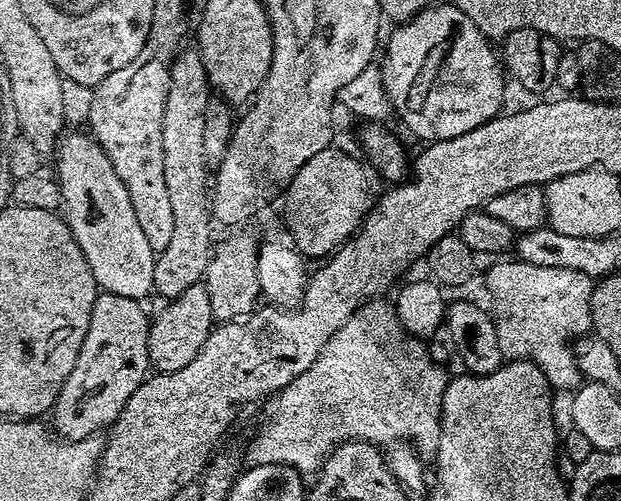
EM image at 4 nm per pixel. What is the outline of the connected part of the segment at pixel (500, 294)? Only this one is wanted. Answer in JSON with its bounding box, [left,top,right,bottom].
[485,259,594,390]

